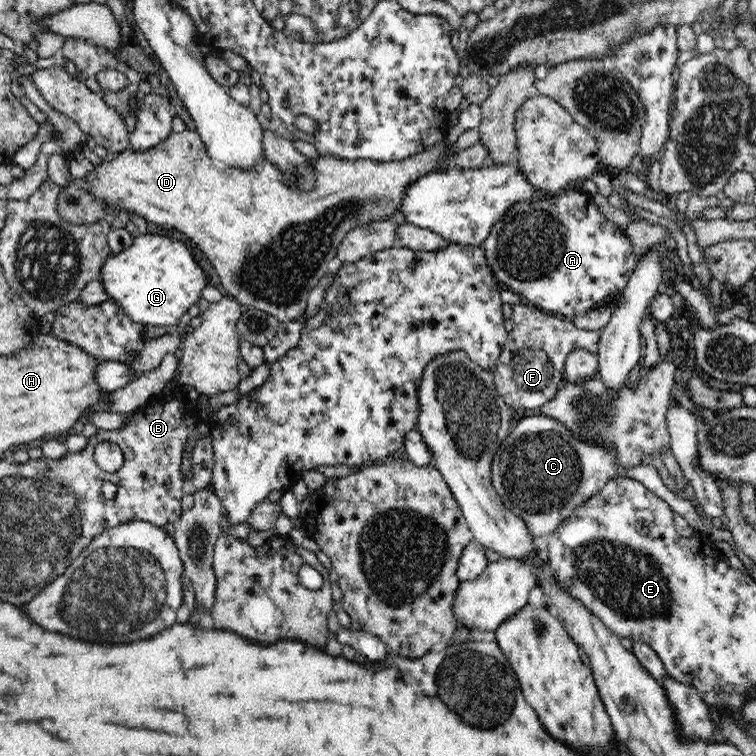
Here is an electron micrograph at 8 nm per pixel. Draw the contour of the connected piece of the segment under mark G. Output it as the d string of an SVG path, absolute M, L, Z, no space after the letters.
M146 233L133 238L132 244L118 254L110 254L108 260L104 260L100 281L106 289L110 300L114 300L132 321L154 326L172 326L179 322L180 317L186 314L192 306L201 299L202 290L209 285L204 270L194 260L194 255L186 244L174 238L166 238L158 234Z

